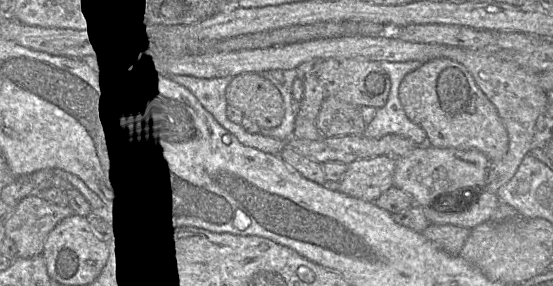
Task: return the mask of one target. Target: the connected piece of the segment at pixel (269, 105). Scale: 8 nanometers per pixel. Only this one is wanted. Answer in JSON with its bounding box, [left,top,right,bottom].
[226,73,285,129]

